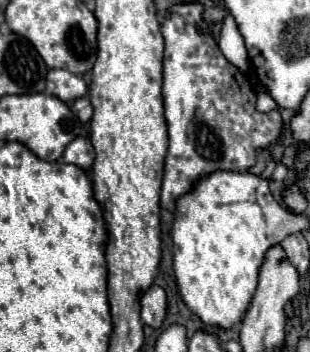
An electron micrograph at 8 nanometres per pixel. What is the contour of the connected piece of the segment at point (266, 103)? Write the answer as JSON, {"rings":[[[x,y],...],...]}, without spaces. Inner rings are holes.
{"rings":[[[258,93],[258,101],[256,101],[256,109],[260,111],[260,113],[268,113],[268,111],[272,111],[272,109],[276,109],[278,105],[274,103],[274,99],[270,99],[270,95],[266,95],[266,93]]]}

